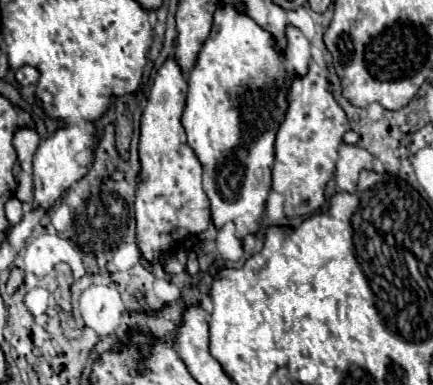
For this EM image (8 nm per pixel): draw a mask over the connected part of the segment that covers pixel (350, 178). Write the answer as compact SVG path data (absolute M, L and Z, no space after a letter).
M340 143L338 151L338 163L336 163L336 183L342 191L354 193L358 185L358 175L362 169L372 169L372 155L358 147L358 145L346 145Z

